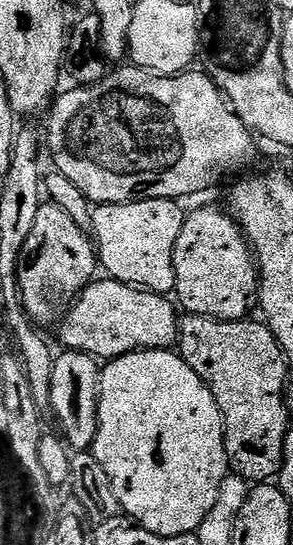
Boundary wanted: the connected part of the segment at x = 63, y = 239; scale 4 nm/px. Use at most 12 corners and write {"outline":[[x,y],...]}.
{"outline":[[42,202],[18,259],[33,322],[56,324],[98,267],[94,240]]}

